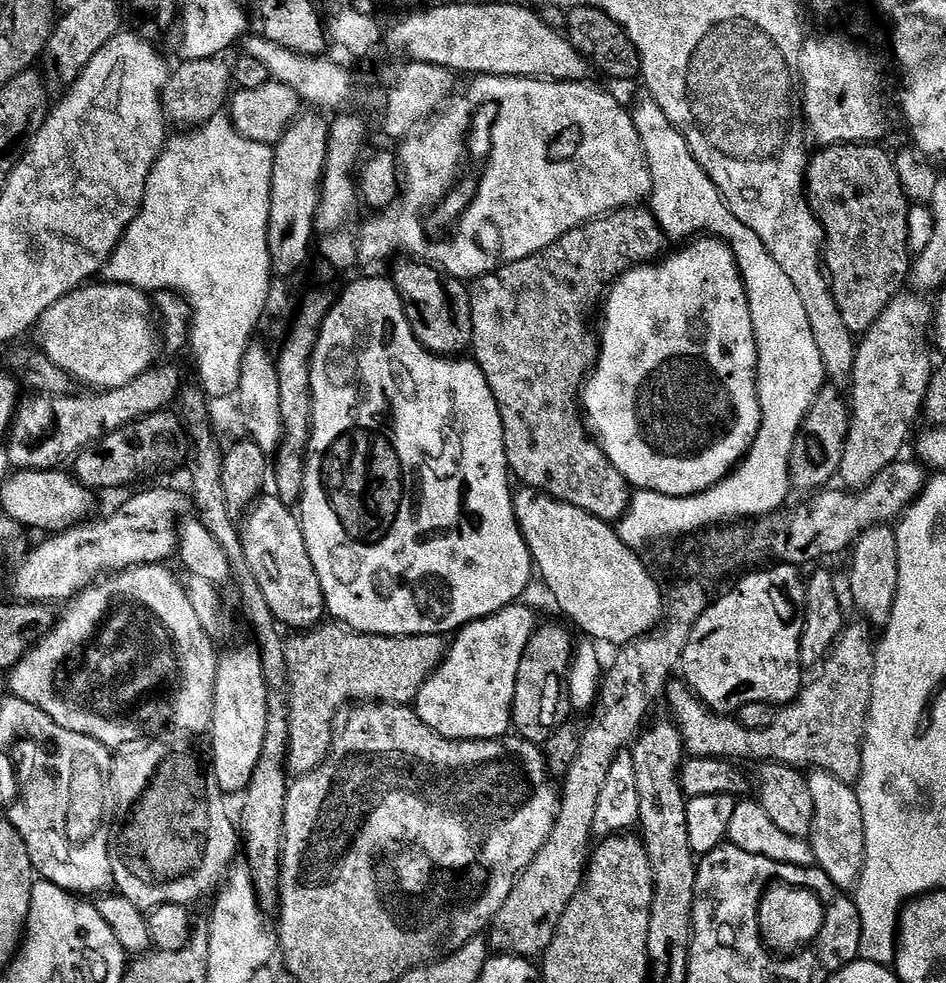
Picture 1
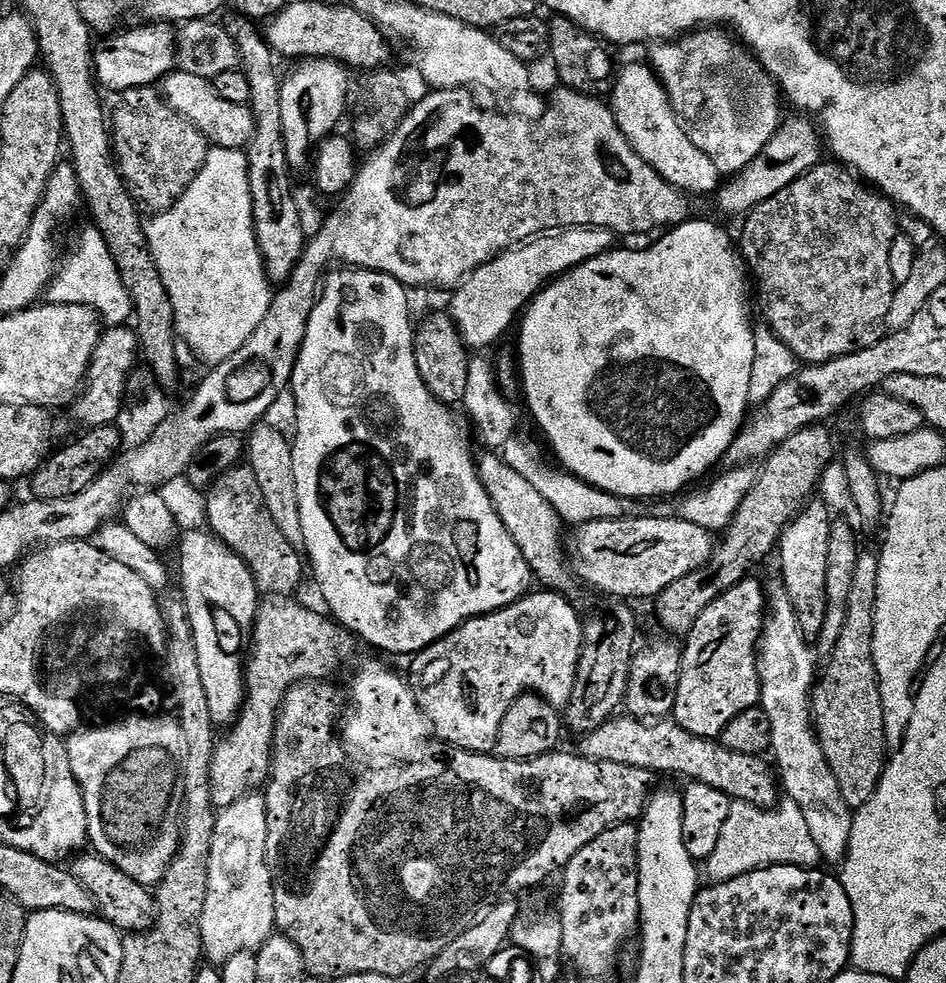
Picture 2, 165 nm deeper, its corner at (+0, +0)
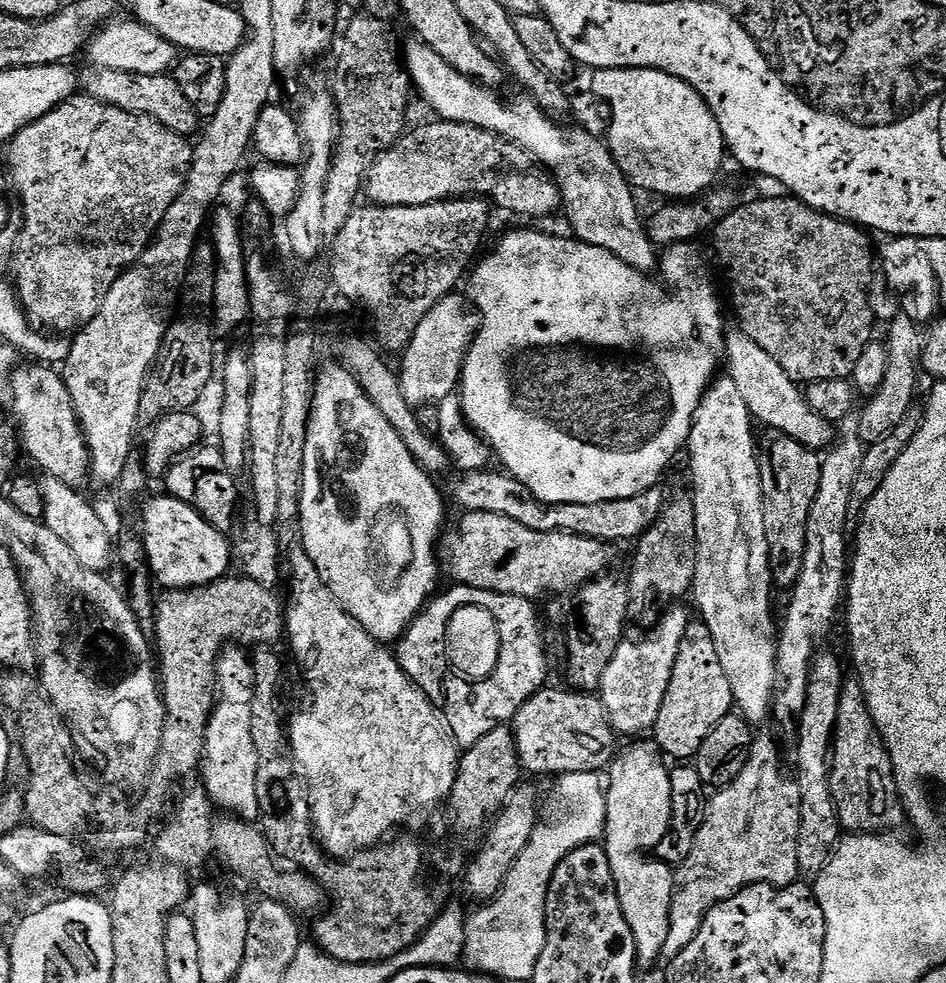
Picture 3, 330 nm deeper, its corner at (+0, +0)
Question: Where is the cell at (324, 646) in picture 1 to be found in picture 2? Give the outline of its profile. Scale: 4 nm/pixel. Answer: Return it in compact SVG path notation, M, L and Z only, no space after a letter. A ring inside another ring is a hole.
M268 598L260 605L260 611L256 614L256 623L250 629L252 635L252 653L249 654L248 660L246 656L246 695L244 698L244 706L240 710L238 719L231 725L228 737L221 739L216 745L216 753L210 757L209 767L209 782L211 784L212 792L212 806L213 809L223 810L232 805L235 800L239 800L241 796L247 796L253 790L260 790L268 783L268 777L272 770L272 743L276 737L276 717L282 706L282 702L286 698L286 694L291 690L294 685L302 684L305 682L324 682L332 676L348 659L352 656L352 643L353 637L335 619L329 618L327 615L319 616L312 608L303 608L300 604L295 604L295 599L292 598Z

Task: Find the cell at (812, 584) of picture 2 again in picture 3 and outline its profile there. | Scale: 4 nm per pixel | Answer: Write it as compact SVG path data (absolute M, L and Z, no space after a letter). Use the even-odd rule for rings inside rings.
M781 434L773 435L768 444L768 457L760 465L764 487L764 513L768 523L768 542L775 571L788 586L795 585L804 569L804 555L808 550L809 520L822 482L822 456L819 451L794 442L794 438Z

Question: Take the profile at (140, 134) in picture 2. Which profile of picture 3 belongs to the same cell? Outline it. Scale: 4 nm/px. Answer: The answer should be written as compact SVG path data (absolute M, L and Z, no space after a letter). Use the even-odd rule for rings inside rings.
M77 94L72 99L60 104L50 114L38 118L30 126L26 126L7 145L8 168L12 171L12 184L20 191L20 200L24 203L22 211L22 231L14 257L14 287L27 311L37 325L51 330L56 334L72 334L89 324L98 314L104 299L118 282L118 278L139 260L140 256L150 247L156 239L156 231L162 226L170 206L184 190L184 184L188 181L188 172L192 169L192 157L194 148L183 136L172 132L166 126L162 126L150 116L139 116L137 112L118 110L118 106L110 106L98 102L93 96Z

